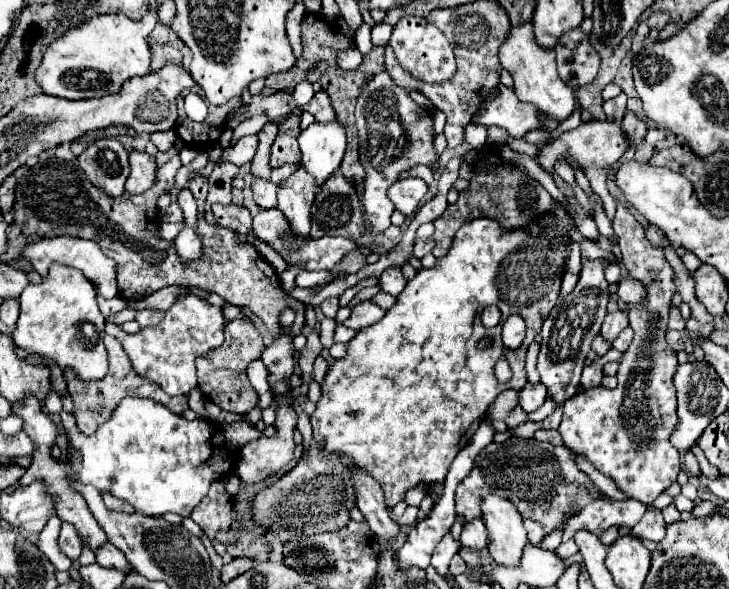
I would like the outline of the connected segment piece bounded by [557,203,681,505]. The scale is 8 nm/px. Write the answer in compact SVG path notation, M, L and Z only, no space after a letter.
M617 203L613 229L621 247L623 265L633 279L639 279L647 287L647 303L643 303L643 307L631 307L631 303L627 303L629 325L635 337L619 363L619 385L615 389L599 385L565 401L557 431L571 451L585 455L603 475L611 477L617 489L629 499L651 505L677 479L681 469L679 451L669 441L677 425L673 385L677 355L665 339L675 283L673 269L665 261L663 249L655 249L649 243L643 225L639 225L621 203Z

